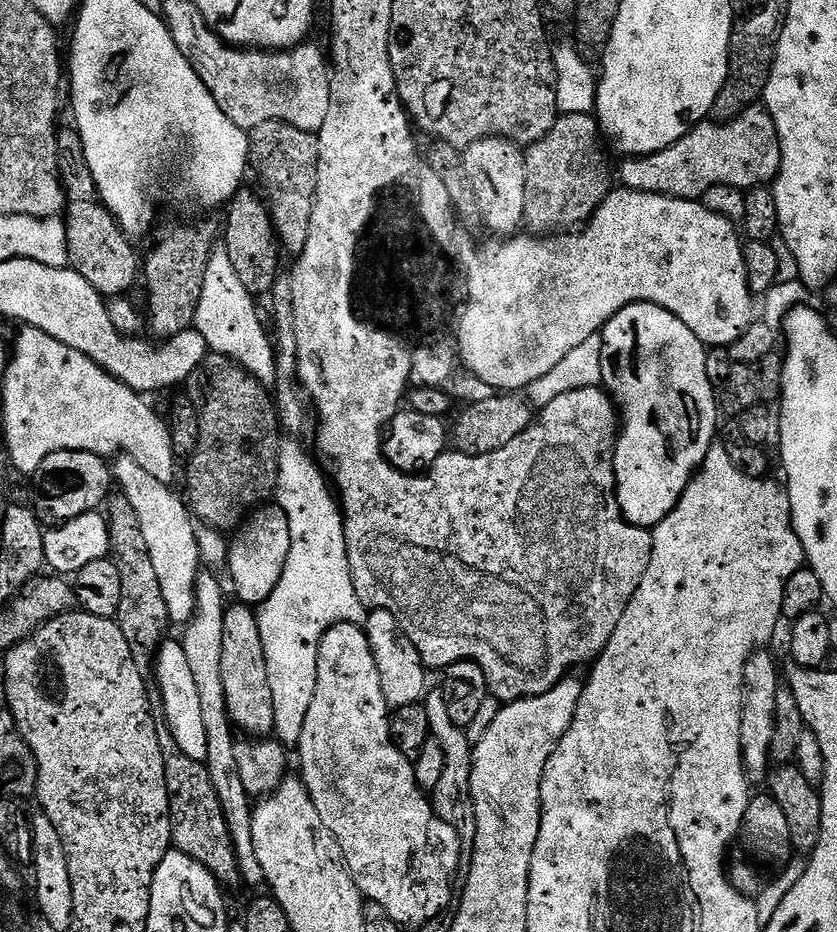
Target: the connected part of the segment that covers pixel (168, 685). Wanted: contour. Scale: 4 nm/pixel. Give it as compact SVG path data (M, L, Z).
M165 639L154 661L156 684L160 687L160 700L164 703L164 716L168 719L165 720L166 727L170 730L174 742L178 742L182 754L204 762L207 758L207 738L205 722L202 719L202 705L198 698L198 685L194 682L183 643L179 639L172 639Z

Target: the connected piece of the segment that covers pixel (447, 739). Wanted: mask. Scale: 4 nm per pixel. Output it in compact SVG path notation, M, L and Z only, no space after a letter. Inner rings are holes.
M429 691L422 703L426 710L426 718L430 718L431 739L436 740L438 746L442 746L442 754L446 756L446 766L442 769L442 778L438 781L436 789L430 793L432 811L436 813L437 820L443 820L451 828L456 829L463 851L470 854L474 850L474 838L476 837L476 815L470 790L474 744L468 739L467 731L460 728L458 722L454 722L454 718L450 718L448 697L444 695L443 691Z

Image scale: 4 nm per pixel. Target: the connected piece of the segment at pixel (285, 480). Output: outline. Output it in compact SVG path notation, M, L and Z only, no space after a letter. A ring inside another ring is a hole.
M283 441L279 452L279 472L276 483L275 501L282 510L286 511L287 520L290 522L290 558L286 558L286 566L282 570L282 578L278 578L278 586L274 586L274 594L266 598L259 605L256 617L258 618L258 630L262 630L262 650L266 650L266 674L270 674L270 694L274 694L274 729L275 739L285 746L299 745L302 738L302 726L306 726L306 714L310 710L310 702L314 702L314 686L318 682L318 646L322 638L335 624L367 624L369 609L364 607L354 590L354 582L350 578L350 562L346 554L346 534L344 533L344 518L342 509L334 495L333 489L324 481L324 476L310 458L309 454L296 442Z

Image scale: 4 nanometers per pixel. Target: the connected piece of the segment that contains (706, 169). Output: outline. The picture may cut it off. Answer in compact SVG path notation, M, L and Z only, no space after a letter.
M753 106L738 114L738 118L733 120L697 124L681 140L674 142L674 146L649 156L633 156L625 159L623 163L620 172L618 168L618 180L623 187L631 188L633 192L672 196L676 200L699 201L711 188L751 190L771 185L780 173L782 150L778 130L774 126L774 118L770 118L767 108Z

